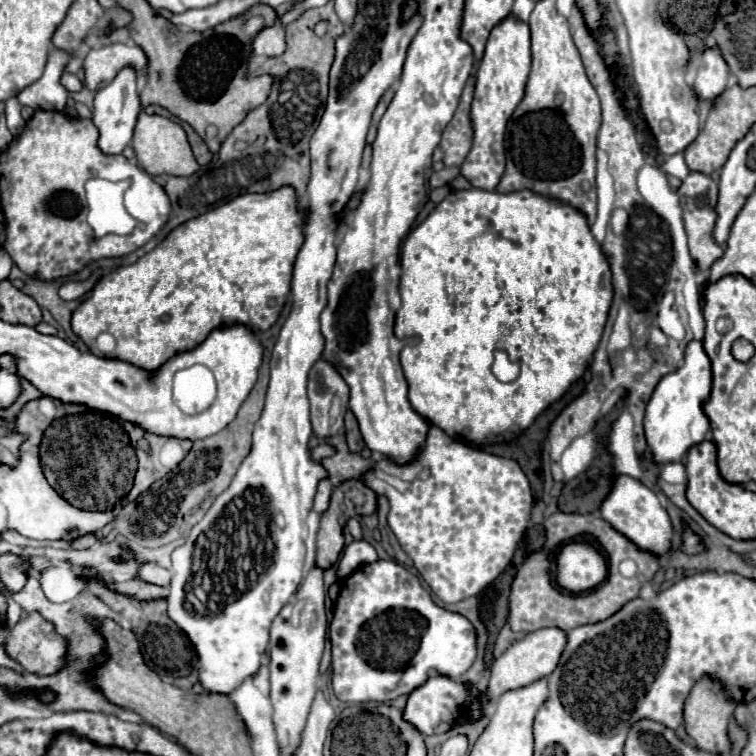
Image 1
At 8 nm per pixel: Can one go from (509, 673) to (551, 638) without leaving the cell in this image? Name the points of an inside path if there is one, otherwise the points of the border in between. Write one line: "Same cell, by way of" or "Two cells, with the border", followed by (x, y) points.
Same cell, by way of (516, 670)

